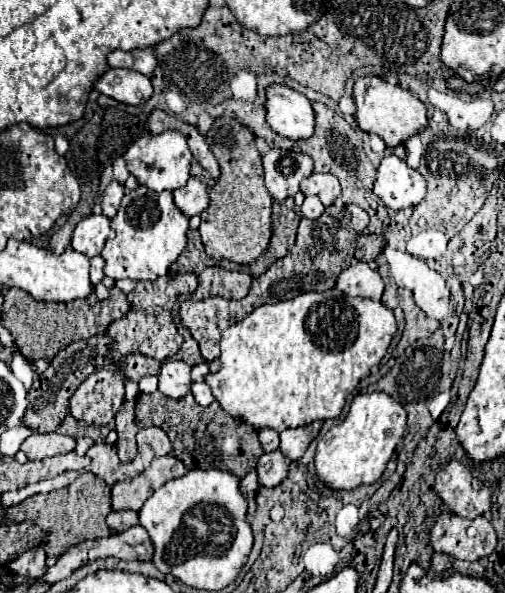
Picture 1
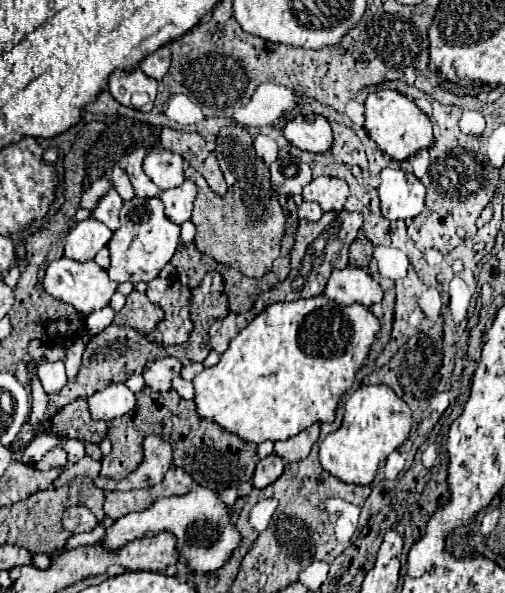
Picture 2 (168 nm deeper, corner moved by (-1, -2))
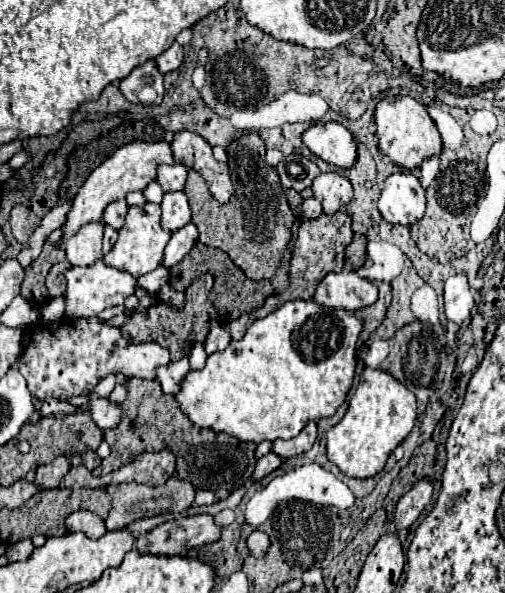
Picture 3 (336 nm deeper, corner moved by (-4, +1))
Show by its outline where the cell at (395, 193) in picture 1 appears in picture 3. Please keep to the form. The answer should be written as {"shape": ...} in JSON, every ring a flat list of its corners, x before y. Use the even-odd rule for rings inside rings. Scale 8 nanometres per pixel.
{"shape":[[409,172,391,174,385,180,377,208,385,222,411,226,425,214,425,188,419,178]]}

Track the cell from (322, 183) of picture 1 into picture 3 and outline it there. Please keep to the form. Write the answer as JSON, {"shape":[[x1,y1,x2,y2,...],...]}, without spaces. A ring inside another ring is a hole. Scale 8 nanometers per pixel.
{"shape":[[335,172,319,174,313,180,311,188,313,188,315,198,323,204,323,212,327,216,333,216,341,208,345,208,349,204,349,200,353,198,351,182,347,178,343,178,341,174,335,174]]}

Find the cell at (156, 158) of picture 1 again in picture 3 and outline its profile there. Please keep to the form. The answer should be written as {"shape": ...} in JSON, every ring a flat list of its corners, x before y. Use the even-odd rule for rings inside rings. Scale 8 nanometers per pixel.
{"shape":[[179,162,175,164,163,164,159,166,157,182,165,192,177,192,185,188,185,178,187,178,187,168]]}

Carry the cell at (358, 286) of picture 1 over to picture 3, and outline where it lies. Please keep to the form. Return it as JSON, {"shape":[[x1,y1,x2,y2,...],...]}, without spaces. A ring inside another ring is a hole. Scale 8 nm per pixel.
{"shape":[[331,272,319,282,313,300,327,308,343,308,347,312,355,312,363,306,371,306,377,296,379,290,369,280,359,278,355,272]]}

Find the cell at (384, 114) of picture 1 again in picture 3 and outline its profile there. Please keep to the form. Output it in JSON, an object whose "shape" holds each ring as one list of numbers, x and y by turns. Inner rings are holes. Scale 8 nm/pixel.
{"shape":[[389,96,381,100,375,108,375,122,379,150,401,168,419,168,425,158,441,154,443,144,435,122,431,120,427,108,411,96]]}

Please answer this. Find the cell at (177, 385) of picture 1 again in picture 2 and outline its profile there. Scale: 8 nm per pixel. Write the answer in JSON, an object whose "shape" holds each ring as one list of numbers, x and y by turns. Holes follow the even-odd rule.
{"shape":[[164,357,148,363,144,371,144,381,152,391,170,391,172,379,180,375,182,363,176,357]]}

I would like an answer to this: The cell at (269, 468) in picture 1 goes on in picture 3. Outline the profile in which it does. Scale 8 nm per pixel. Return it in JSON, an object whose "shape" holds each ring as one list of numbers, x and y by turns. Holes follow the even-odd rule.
{"shape":[[269,452,267,456,263,456,261,460,257,460,255,464,255,472,253,472,253,480,261,480,267,474,271,474,273,470,277,470,281,466,281,458,275,452]]}

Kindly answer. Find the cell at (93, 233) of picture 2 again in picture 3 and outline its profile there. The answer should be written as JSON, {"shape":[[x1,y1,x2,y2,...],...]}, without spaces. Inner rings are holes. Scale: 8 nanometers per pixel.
{"shape":[[87,224,75,236,67,240,67,260,71,266,91,266,95,260,103,258,101,252,101,238,103,238,103,224]]}

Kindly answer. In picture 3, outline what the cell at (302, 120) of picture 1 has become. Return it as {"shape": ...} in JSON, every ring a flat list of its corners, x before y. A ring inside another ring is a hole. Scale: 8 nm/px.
{"shape":[[317,122,303,132,303,144,321,160,339,168,355,164,357,148,353,134,339,122]]}

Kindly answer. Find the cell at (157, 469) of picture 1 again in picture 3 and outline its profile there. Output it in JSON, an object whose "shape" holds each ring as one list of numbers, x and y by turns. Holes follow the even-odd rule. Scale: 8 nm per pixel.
{"shape":[[177,476,169,478,163,486,155,486,155,488,137,484,137,482,123,482,123,484,111,484,105,490,113,498,111,512,105,520,107,530,119,530,139,518,149,518,149,516,157,516,157,514,167,514,167,512,181,514,193,504,193,498,195,498,195,488,187,480,179,480]]}

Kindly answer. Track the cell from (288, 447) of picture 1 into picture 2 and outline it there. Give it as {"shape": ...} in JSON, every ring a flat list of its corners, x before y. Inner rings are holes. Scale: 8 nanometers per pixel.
{"shape":[[314,423,312,427,300,431,298,435,294,435,294,437,290,437,286,441,276,441,274,443,274,453,280,455,286,463,306,459,310,449,312,449,312,445,318,439,318,433,320,433,320,425]]}

